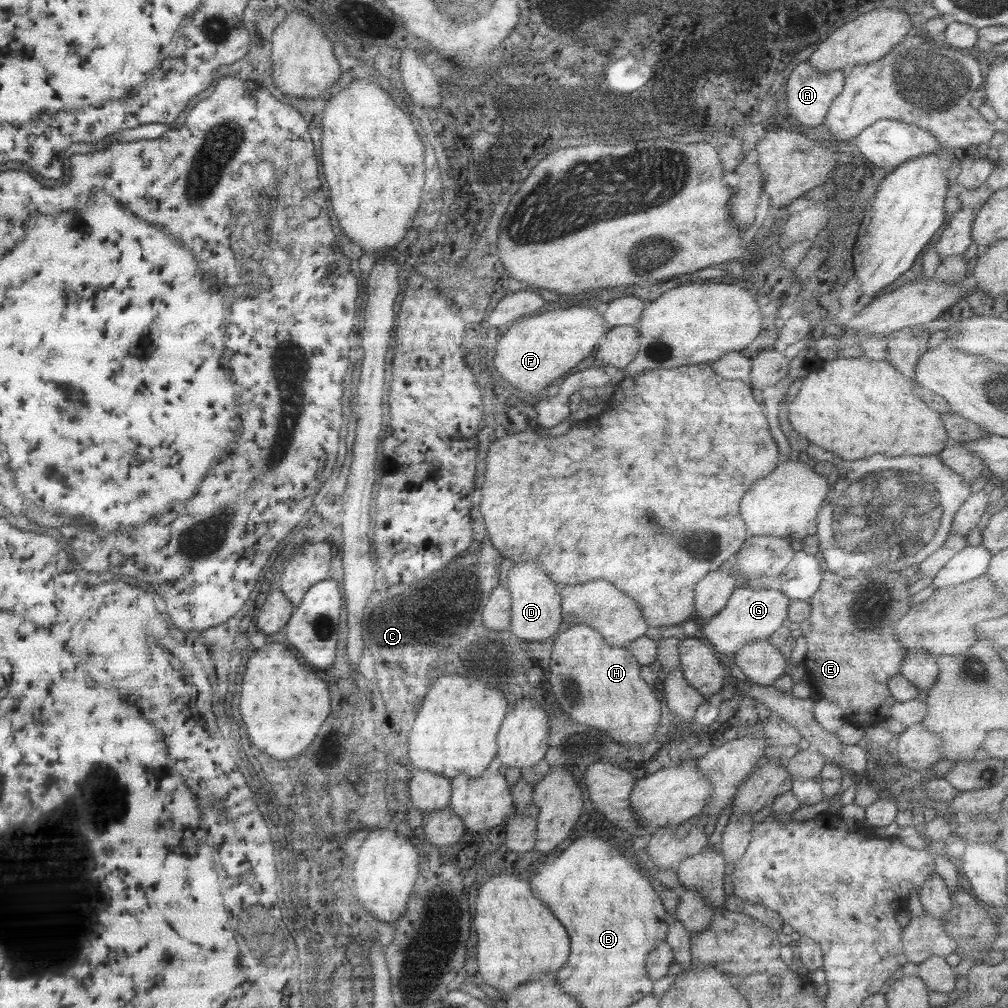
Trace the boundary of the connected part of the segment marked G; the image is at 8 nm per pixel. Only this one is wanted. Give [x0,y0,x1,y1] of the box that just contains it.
[699,583,790,661]

